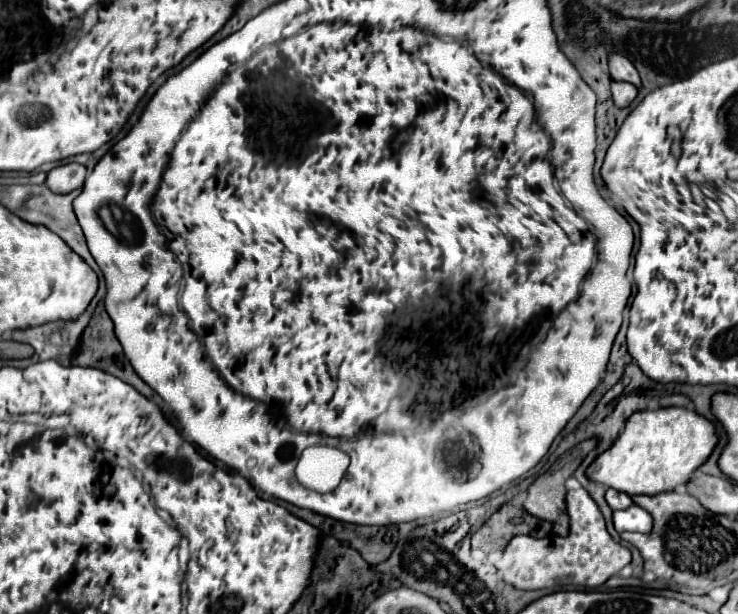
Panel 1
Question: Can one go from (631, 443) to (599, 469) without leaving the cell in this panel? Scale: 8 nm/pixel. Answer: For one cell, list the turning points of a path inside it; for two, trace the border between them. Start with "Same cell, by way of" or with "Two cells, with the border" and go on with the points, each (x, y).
Same cell, by way of (615, 460)

